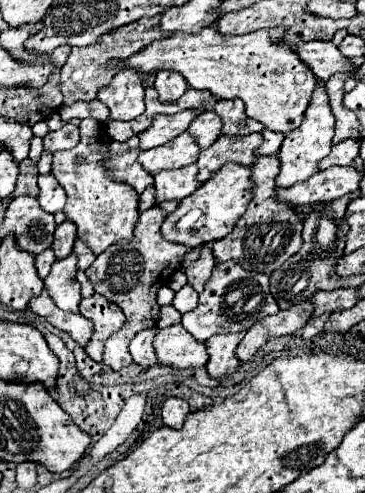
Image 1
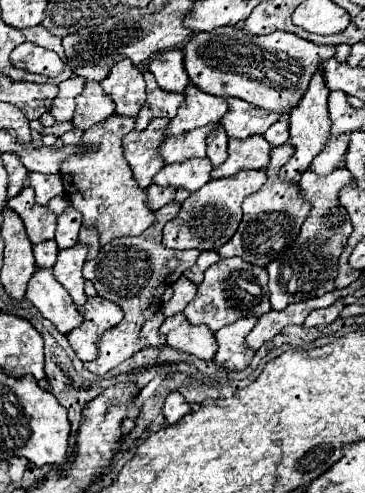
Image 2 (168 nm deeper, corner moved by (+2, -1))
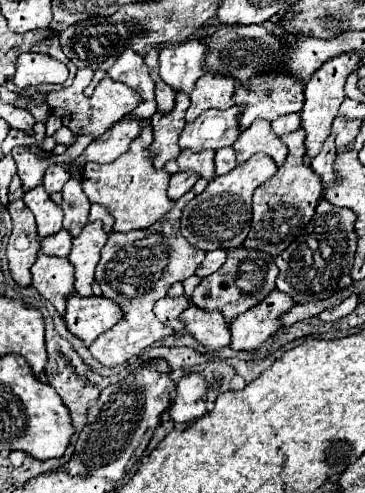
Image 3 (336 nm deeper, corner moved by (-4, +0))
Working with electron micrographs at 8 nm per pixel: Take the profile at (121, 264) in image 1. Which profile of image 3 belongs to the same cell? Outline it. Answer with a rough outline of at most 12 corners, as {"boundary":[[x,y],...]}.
{"boundary":[[194,193],[152,227],[112,233],[96,267],[124,319],[88,349],[124,365],[172,335],[152,307],[204,251],[180,235]]}

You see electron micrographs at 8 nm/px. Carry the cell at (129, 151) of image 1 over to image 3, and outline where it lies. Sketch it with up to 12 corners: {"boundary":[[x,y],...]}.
{"boundary":[[178,93],[168,115],[152,117],[152,165],[162,169],[180,155],[188,95]]}

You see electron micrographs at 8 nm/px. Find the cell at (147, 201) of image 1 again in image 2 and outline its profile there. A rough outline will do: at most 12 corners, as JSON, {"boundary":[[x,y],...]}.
{"boundary":[[148,186],[148,206],[160,210],[174,202],[176,188]]}

